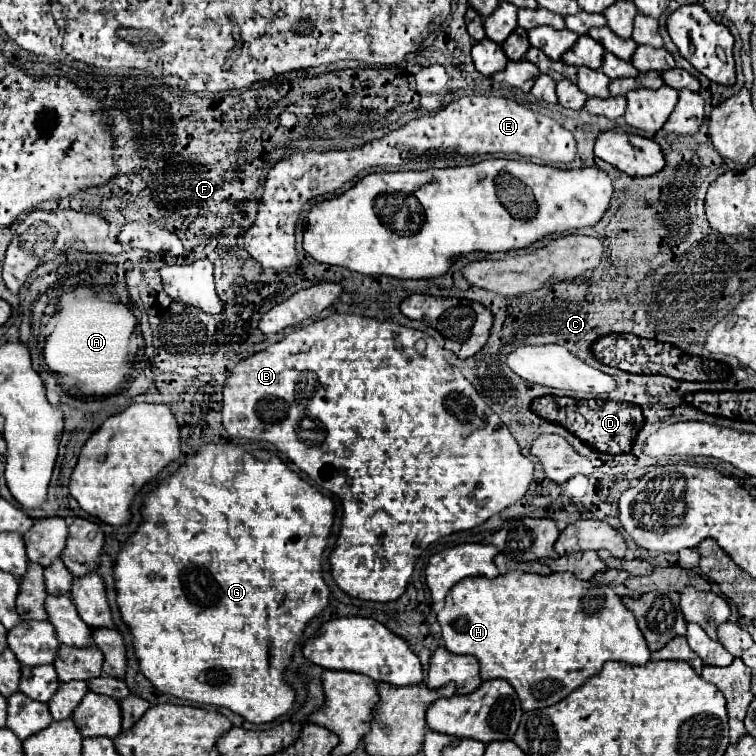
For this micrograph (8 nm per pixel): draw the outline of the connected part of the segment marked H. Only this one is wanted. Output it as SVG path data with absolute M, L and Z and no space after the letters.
M510 571L506 575L498 575L494 579L486 579L486 577L470 577L464 579L462 583L454 585L454 591L450 591L450 595L446 595L444 599L444 609L438 613L438 623L442 627L442 637L444 637L444 645L448 651L452 653L468 653L474 655L480 663L480 677L484 681L488 679L506 679L518 693L518 699L522 703L524 711L532 711L532 709L544 709L550 707L558 701L562 701L566 695L570 695L574 689L582 687L592 675L596 675L602 665L606 661L622 661L622 663L630 663L630 665L644 665L646 661L650 661L650 649L636 625L634 613L628 611L624 607L624 603L620 601L620 597L608 587L602 585L598 581L580 581L570 573L552 573L552 575L534 575L534 573L524 573L524 571Z

